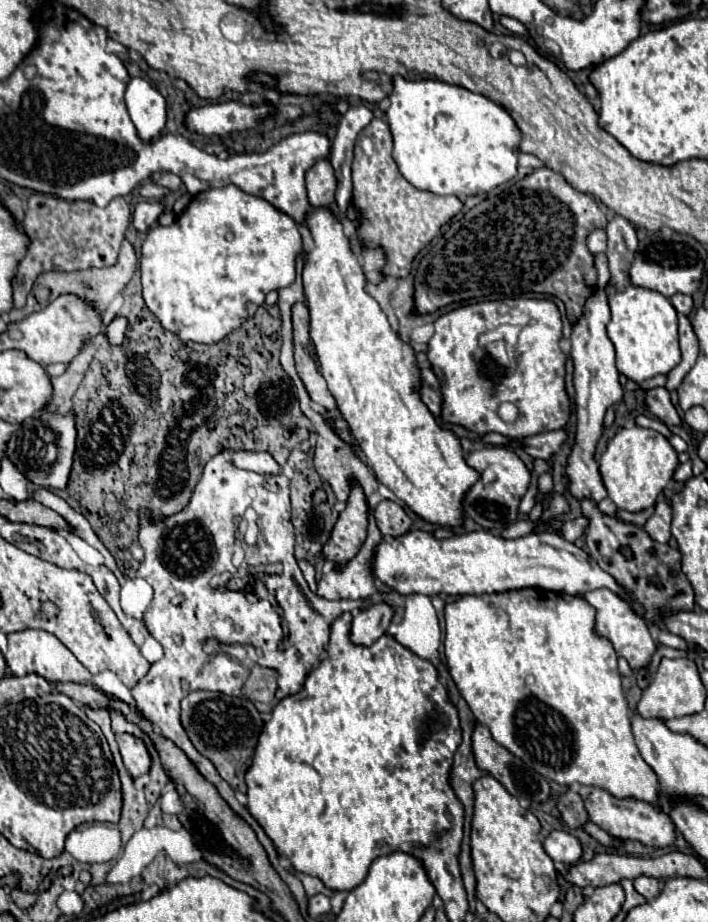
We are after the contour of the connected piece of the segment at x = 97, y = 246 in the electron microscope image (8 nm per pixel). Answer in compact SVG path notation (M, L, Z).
M34 194L28 198L28 210L22 222L22 232L28 236L30 244L26 250L26 256L18 262L18 270L16 276L12 278L12 290L14 290L14 308L22 308L26 304L26 296L32 290L32 284L36 280L36 276L40 272L48 272L48 270L88 270L92 266L112 266L116 262L120 244L124 240L126 228L130 224L130 206L124 198L114 198L108 206L98 208L92 202L70 202L70 200L62 200L50 194Z

